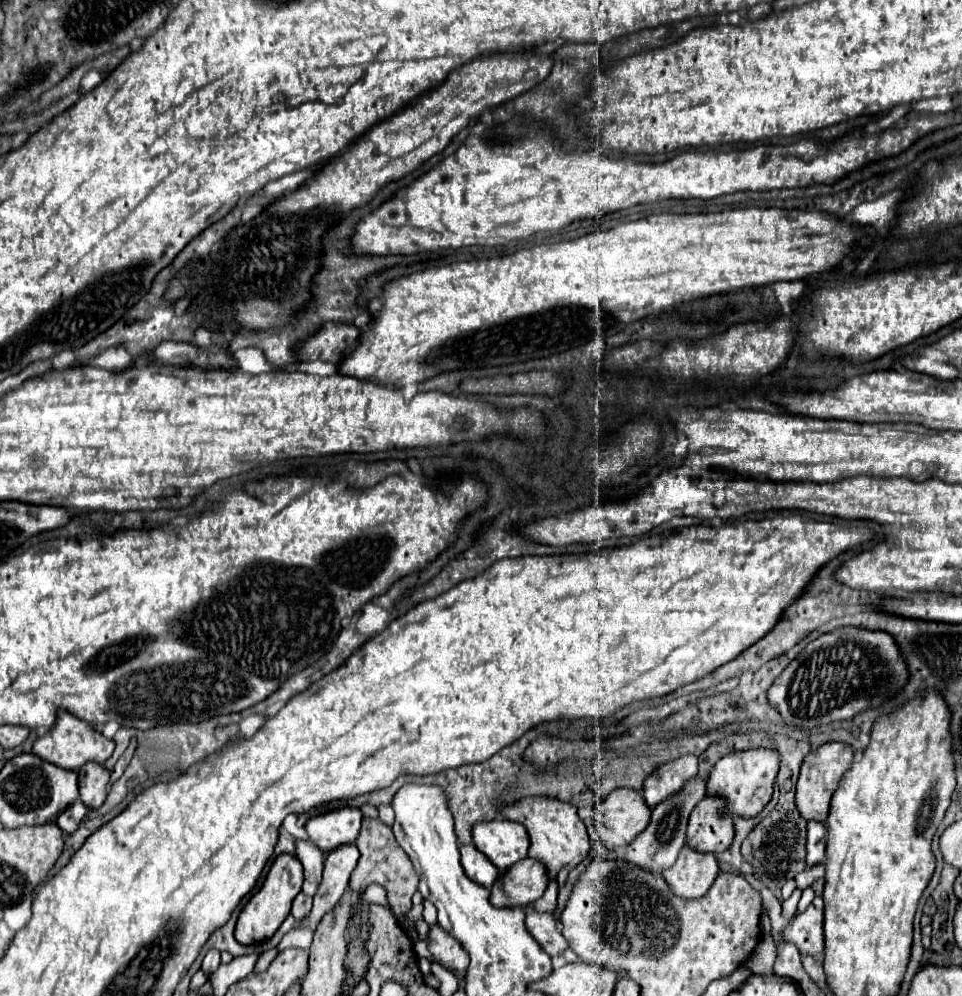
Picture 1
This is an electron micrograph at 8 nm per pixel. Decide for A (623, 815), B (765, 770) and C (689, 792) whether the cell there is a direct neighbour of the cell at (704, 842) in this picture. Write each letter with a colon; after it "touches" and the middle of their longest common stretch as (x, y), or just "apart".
A: apart
B: touches (724, 803)
C: touches (689, 817)

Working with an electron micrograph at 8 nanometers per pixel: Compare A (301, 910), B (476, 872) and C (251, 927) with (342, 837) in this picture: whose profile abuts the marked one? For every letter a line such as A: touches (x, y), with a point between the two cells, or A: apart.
A: apart
B: apart
C: apart

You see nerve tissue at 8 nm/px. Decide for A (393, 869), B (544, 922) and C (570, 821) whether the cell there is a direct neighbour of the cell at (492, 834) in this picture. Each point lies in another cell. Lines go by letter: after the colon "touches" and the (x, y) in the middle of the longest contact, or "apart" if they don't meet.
A: apart
B: apart
C: touches (523, 826)

